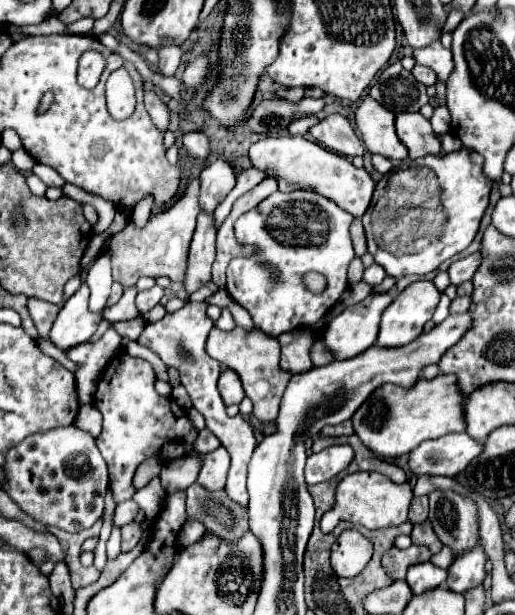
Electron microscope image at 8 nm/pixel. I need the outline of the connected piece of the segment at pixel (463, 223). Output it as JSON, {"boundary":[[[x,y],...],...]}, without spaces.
{"boundary":[[[460,148],[456,152],[448,152],[448,154],[428,154],[424,158],[418,160],[424,166],[430,166],[442,186],[442,204],[446,208],[448,214],[448,222],[444,228],[444,234],[438,238],[438,242],[428,244],[424,250],[416,252],[416,254],[404,254],[404,256],[394,256],[388,254],[386,250],[380,250],[376,246],[376,240],[372,238],[372,234],[366,234],[368,238],[368,252],[374,256],[374,262],[380,264],[388,276],[394,278],[402,278],[402,276],[410,276],[410,274],[418,274],[424,276],[432,270],[436,270],[444,260],[454,258],[456,254],[464,252],[470,242],[474,240],[480,220],[484,216],[484,212],[488,210],[490,204],[490,190],[492,190],[492,180],[484,178],[484,158],[480,158],[480,154],[476,154],[476,150],[468,150],[468,148]]]}

